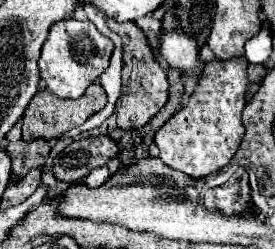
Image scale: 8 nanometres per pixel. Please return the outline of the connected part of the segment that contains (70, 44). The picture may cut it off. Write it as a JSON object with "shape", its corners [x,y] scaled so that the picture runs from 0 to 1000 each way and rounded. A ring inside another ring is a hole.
{"shape":[[[269,72],[218,80],[189,96],[175,153],[153,185],[153,217],[138,241],[145,313],[167,337],[182,369],[196,369],[211,394],[291,394],[320,337],[335,337],[371,281],[393,265],[400,217],[415,201],[415,177],[400,153],[371,145],[335,88],[291,88]],[[305,161],[327,161],[327,193],[305,201]]]}

